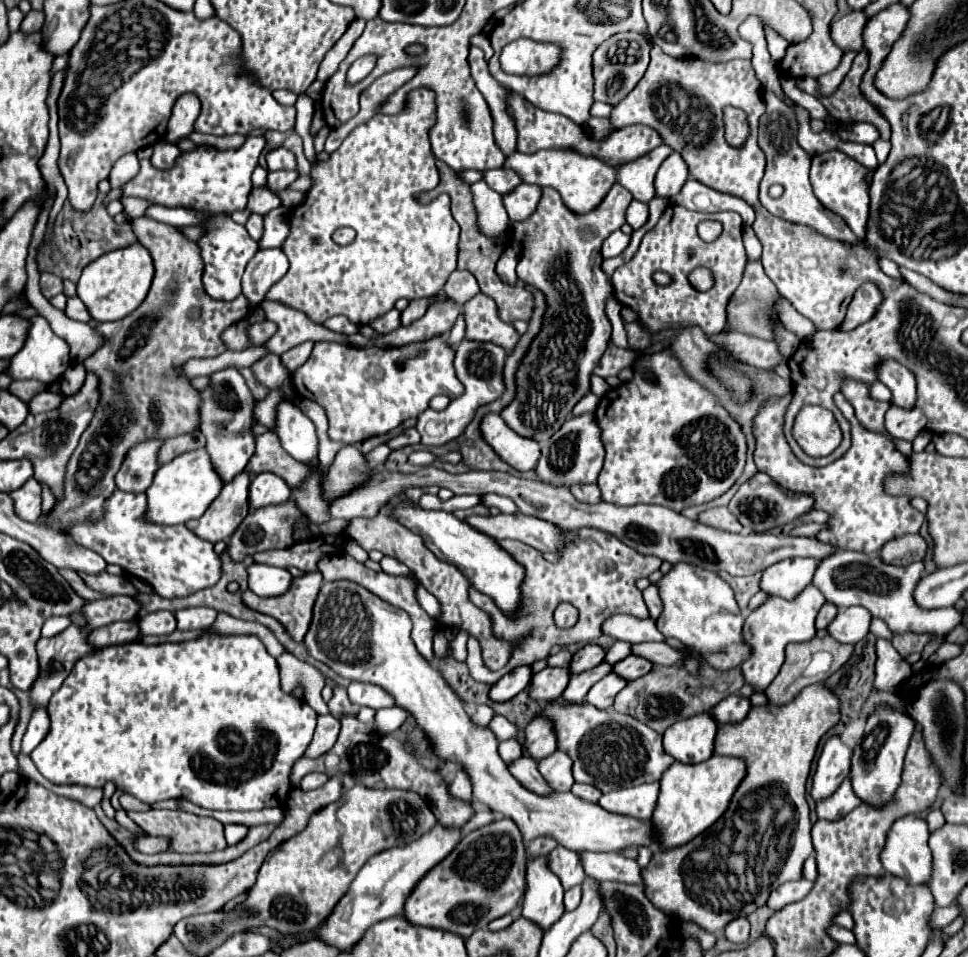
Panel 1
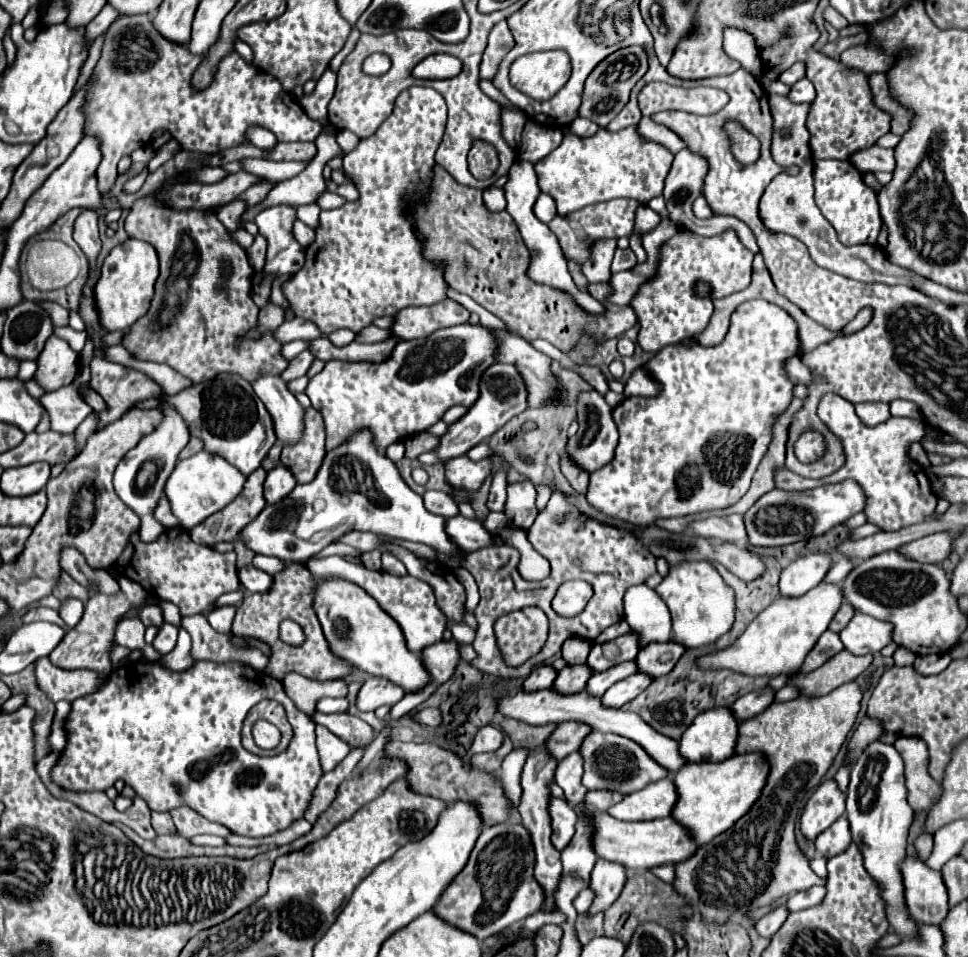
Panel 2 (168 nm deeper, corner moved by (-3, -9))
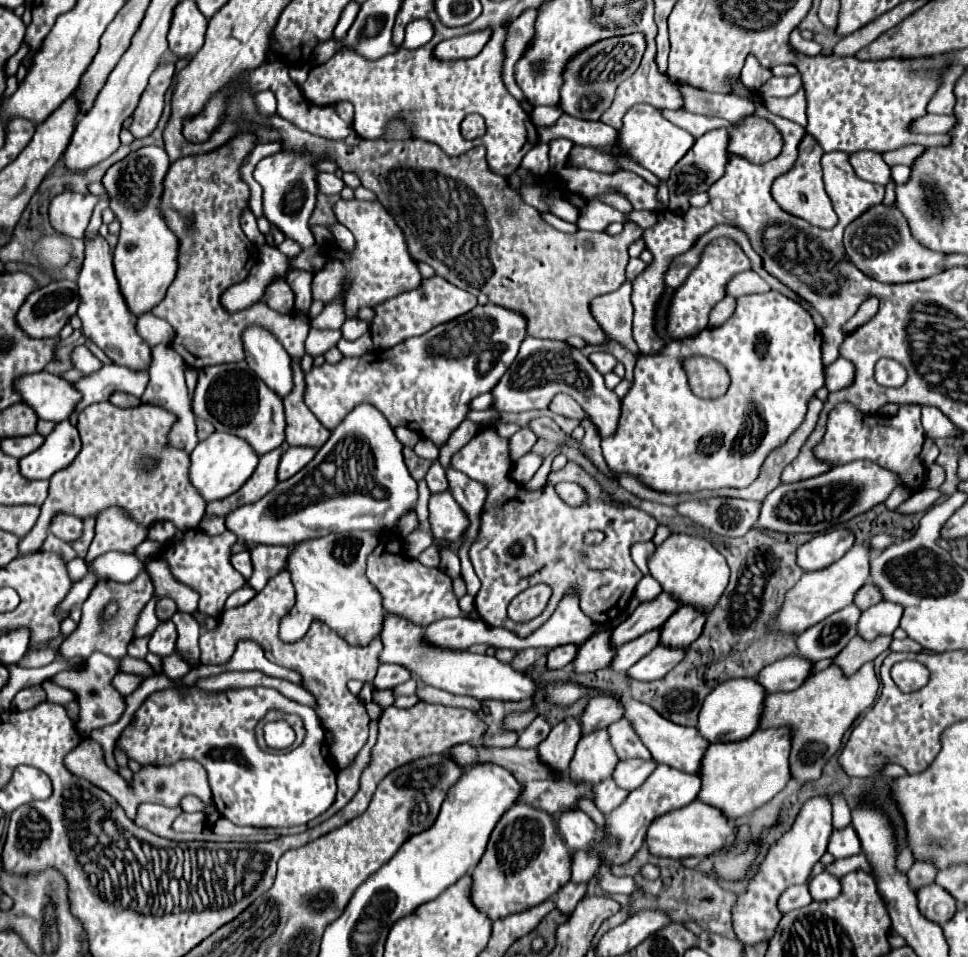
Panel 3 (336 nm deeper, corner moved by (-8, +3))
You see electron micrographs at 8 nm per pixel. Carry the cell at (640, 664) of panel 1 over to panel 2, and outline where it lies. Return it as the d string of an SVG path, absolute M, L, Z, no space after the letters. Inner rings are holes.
M672 640L646 644L636 656L638 670L644 674L650 674L652 678L664 676L674 668L674 664L680 660L684 652L686 650L682 648L682 644L674 644Z

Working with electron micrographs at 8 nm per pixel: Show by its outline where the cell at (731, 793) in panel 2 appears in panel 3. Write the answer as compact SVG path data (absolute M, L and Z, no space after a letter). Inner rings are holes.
M787 728L755 730L749 738L729 744L709 744L701 768L699 800L721 810L729 820L741 820L767 804L791 780L789 774L791 738Z

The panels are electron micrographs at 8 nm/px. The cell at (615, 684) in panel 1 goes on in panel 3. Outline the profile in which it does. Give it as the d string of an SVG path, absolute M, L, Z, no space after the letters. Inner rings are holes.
M655 646L643 660L639 660L637 664L633 664L627 670L627 676L631 680L659 680L661 676L665 676L675 664L679 664L679 660L683 658L683 650L677 648L663 648L663 646Z

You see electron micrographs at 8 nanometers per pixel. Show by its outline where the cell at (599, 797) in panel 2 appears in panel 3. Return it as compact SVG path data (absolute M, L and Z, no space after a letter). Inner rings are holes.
M627 760L627 762L619 762L615 772L613 772L613 780L619 788L623 790L635 790L639 784L643 784L643 780L655 770L655 760Z

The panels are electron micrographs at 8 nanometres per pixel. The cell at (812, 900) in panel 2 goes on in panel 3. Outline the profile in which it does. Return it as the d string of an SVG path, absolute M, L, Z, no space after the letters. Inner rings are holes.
M821 872L819 876L815 876L809 882L809 892L811 892L813 900L829 900L829 898L835 898L841 892L839 878L835 878L835 876L827 874L827 872Z

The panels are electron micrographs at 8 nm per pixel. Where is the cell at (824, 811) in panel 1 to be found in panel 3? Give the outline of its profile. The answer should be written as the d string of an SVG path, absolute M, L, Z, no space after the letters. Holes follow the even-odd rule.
M847 826L841 830L833 830L831 838L829 838L829 846L827 850L835 856L835 858L845 858L845 856L853 856L861 852L861 844L857 838L857 832Z

